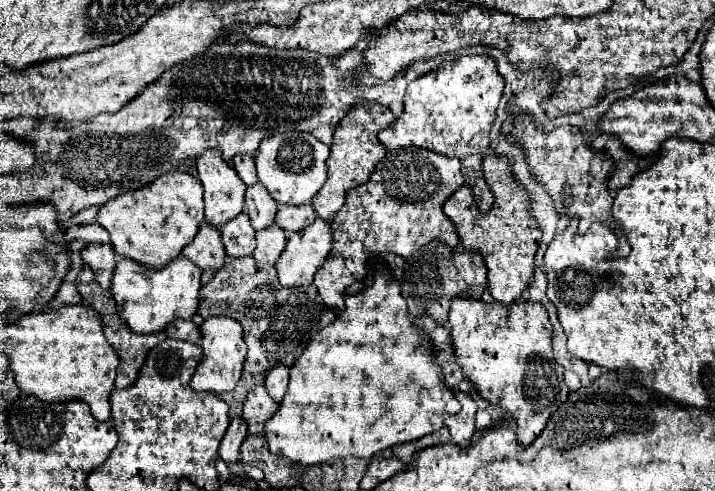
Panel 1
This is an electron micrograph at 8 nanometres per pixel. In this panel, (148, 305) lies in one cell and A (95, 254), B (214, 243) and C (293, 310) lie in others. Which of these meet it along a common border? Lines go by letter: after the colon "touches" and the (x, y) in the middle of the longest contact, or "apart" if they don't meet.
A: touches (113, 273)
B: touches (192, 261)
C: touches (198, 298)

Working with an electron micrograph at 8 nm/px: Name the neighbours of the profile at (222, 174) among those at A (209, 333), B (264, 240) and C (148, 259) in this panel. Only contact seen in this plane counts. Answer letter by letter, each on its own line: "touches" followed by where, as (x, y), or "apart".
A: apart
B: apart
C: touches (202, 198)

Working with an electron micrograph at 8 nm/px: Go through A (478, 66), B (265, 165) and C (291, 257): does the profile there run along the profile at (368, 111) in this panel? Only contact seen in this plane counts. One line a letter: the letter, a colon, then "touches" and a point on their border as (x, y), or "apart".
A: touches (381, 131)
B: touches (326, 175)
C: touches (323, 219)

